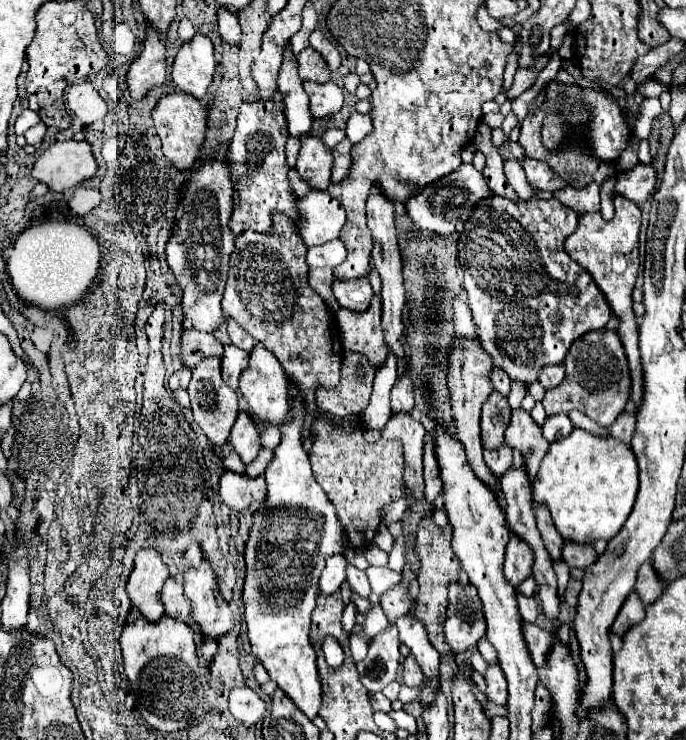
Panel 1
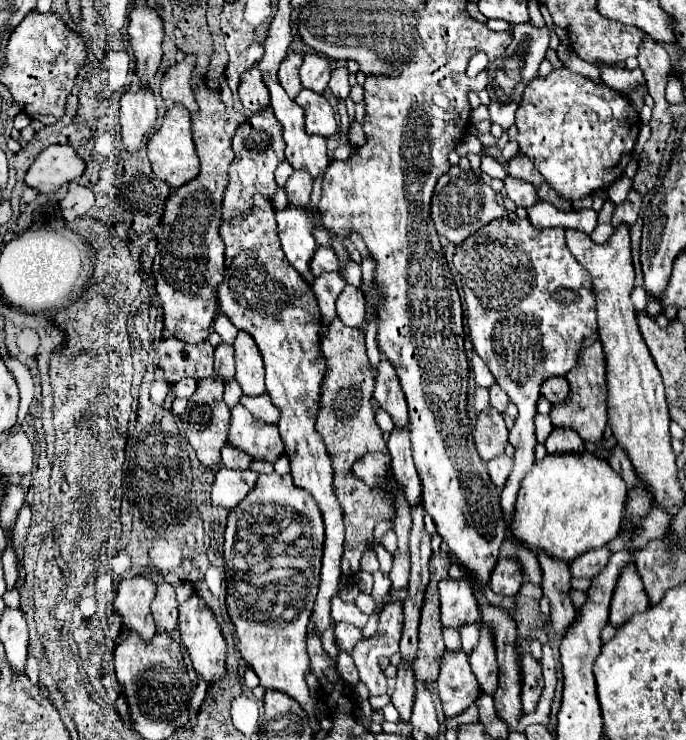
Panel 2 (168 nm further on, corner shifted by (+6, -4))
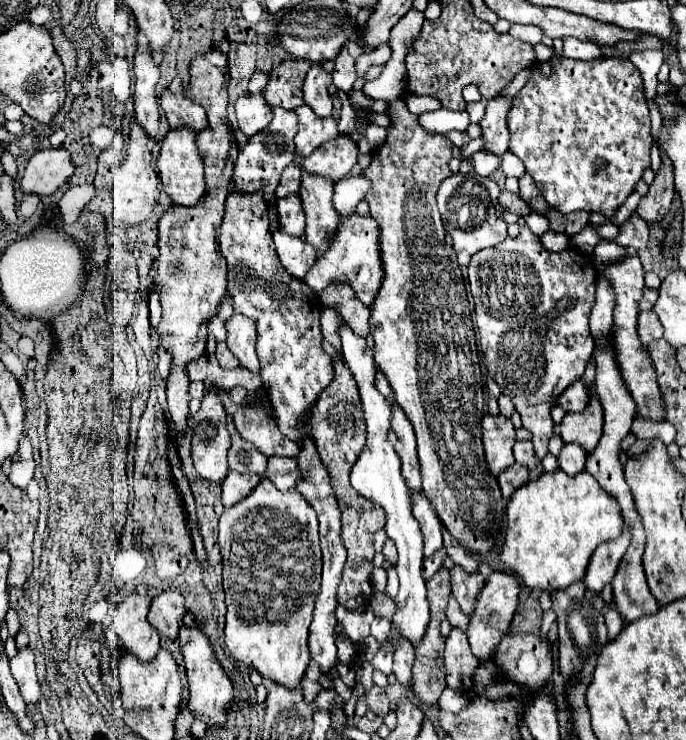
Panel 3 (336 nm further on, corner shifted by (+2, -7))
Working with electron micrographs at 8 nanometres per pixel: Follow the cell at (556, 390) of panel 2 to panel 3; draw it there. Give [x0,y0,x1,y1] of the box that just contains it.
[557,381,591,413]

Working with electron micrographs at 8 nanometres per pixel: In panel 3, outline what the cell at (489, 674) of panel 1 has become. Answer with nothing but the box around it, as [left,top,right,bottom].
[467,571,519,663]

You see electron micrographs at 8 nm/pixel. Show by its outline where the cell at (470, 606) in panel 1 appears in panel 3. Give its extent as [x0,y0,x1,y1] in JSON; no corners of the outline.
[451,565,485,613]

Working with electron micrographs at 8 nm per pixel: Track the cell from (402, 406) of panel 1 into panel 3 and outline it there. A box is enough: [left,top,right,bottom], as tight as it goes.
[413,495,443,559]

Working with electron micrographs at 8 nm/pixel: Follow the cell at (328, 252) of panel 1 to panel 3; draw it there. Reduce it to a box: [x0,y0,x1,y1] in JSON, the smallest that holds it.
[305,211,383,307]

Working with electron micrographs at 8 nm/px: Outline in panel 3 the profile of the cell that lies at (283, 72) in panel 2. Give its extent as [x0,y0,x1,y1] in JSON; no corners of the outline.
[263,59,311,109]

